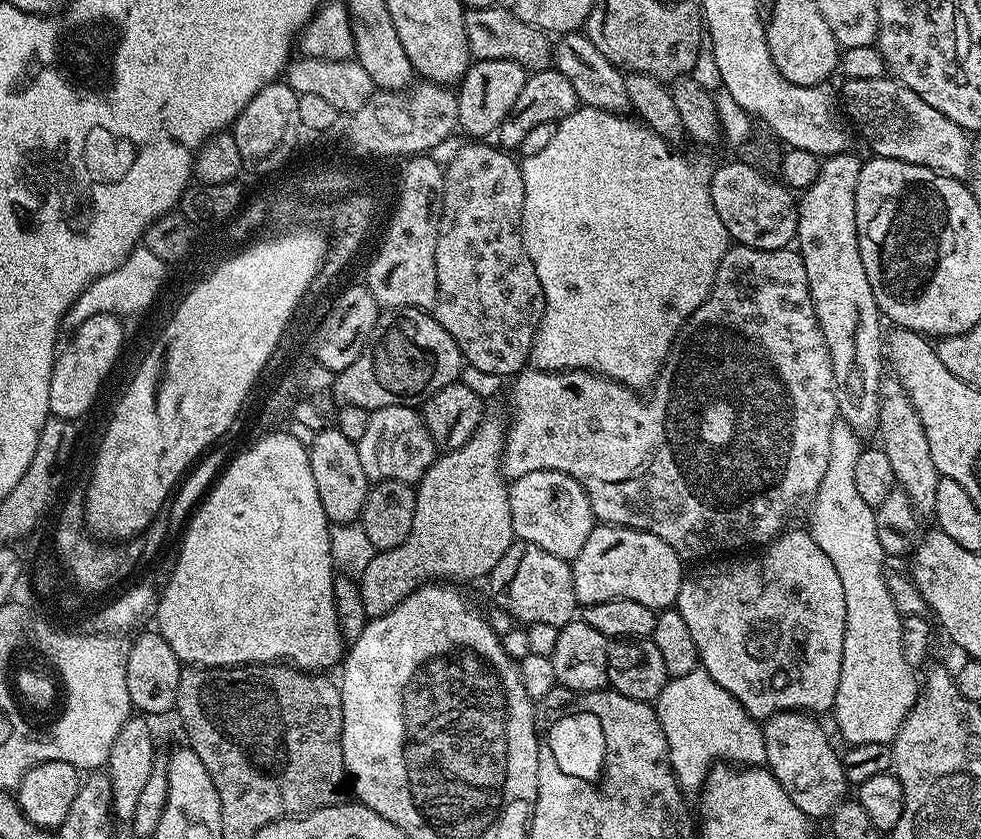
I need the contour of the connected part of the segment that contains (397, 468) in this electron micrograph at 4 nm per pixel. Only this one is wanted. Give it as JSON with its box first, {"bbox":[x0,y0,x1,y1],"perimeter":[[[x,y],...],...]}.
{"bbox":[355,404,438,484],"perimeter":[[[395,404],[375,409],[366,422],[366,434],[355,441],[358,459],[369,481],[400,480],[404,484],[418,482],[438,455],[438,445],[428,433],[424,417],[415,407]]]}

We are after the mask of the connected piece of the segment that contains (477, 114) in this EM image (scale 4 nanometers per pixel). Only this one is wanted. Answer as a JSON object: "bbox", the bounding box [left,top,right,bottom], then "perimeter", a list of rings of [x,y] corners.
{"bbox":[456,60,529,138],"perimeter":[[[477,60],[469,63],[468,72],[458,85],[456,101],[460,109],[458,128],[468,138],[488,138],[499,129],[500,124],[514,110],[514,102],[518,102],[518,94],[522,94],[522,86],[526,86],[529,73],[518,62],[509,60]]]}

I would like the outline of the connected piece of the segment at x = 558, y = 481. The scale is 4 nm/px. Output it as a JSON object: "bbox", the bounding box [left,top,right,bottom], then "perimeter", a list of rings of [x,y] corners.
{"bbox":[508,470,594,562],"perimeter":[[[550,470],[522,474],[522,478],[511,481],[508,497],[512,534],[517,541],[538,546],[546,550],[546,554],[569,562],[576,559],[582,546],[586,546],[586,538],[590,538],[594,527],[594,517],[586,490],[573,476]]]}

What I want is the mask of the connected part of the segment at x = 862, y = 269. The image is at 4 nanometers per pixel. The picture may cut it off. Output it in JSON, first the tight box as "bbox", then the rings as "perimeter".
{"bbox":[796,150,882,434],"perimeter":[[[852,150],[839,152],[838,155],[829,156],[821,163],[818,178],[814,178],[812,185],[803,189],[802,195],[799,197],[798,207],[800,213],[798,214],[798,230],[796,231],[796,235],[798,237],[798,251],[802,262],[806,266],[806,282],[808,283],[808,293],[814,306],[814,314],[820,323],[822,338],[826,338],[826,350],[830,350],[830,362],[834,370],[836,411],[839,419],[845,420],[850,427],[856,429],[857,433],[864,434],[867,428],[870,428],[870,430],[876,428],[878,410],[880,409],[880,386],[882,383],[882,375],[880,376],[880,360],[882,364],[882,332],[880,336],[880,320],[882,321],[882,313],[880,307],[876,305],[874,290],[870,290],[870,278],[866,278],[866,266],[862,266],[862,254],[858,250],[858,234],[856,233],[856,187],[858,186],[858,174],[860,173],[862,160],[861,157],[856,157],[854,152]]]}

